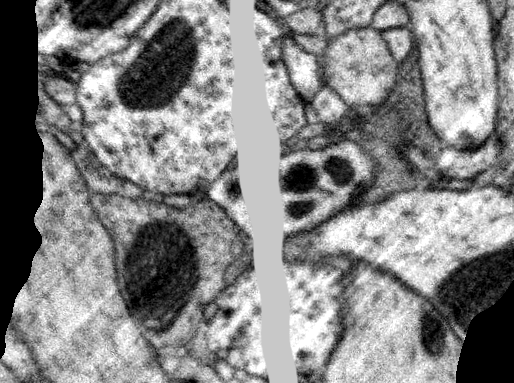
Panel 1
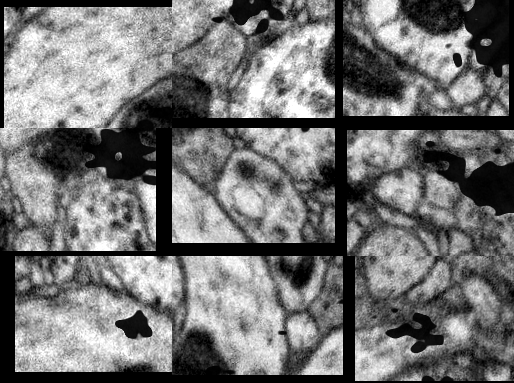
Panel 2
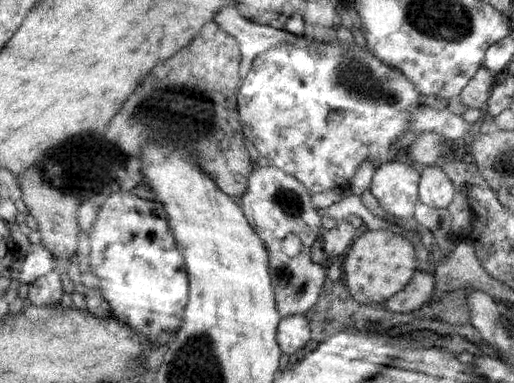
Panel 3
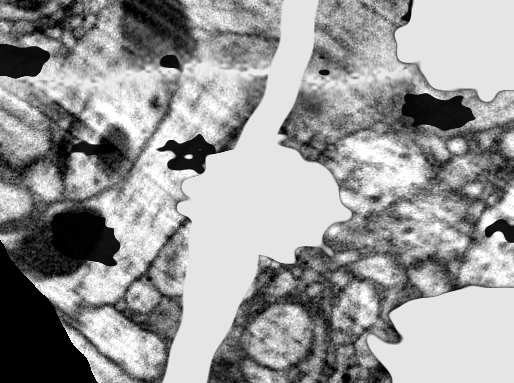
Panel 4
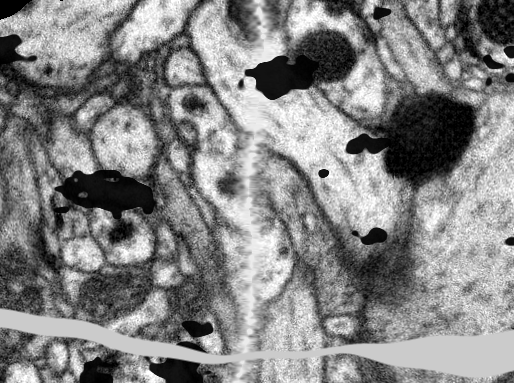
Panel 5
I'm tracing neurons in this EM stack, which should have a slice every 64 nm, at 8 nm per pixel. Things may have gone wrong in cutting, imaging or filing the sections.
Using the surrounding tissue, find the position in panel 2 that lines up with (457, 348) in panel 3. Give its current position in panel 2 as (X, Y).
(457, 347)

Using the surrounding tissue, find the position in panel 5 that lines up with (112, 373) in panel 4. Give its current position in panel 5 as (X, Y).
(116, 7)

